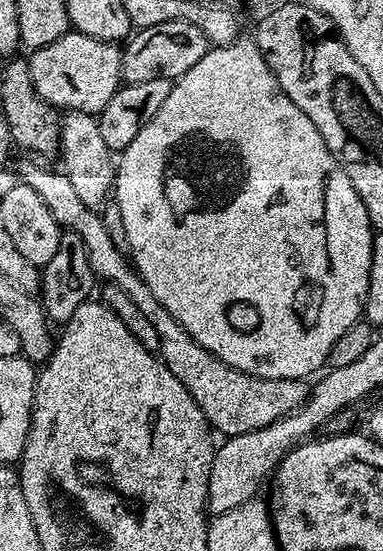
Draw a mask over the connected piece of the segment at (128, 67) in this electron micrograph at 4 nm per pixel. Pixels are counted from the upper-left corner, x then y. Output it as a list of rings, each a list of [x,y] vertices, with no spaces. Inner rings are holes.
[[[166,21],[132,32],[122,46],[121,75],[126,84],[145,83],[149,79],[169,79],[185,75],[193,63],[199,63],[209,48],[207,37],[192,21]]]

